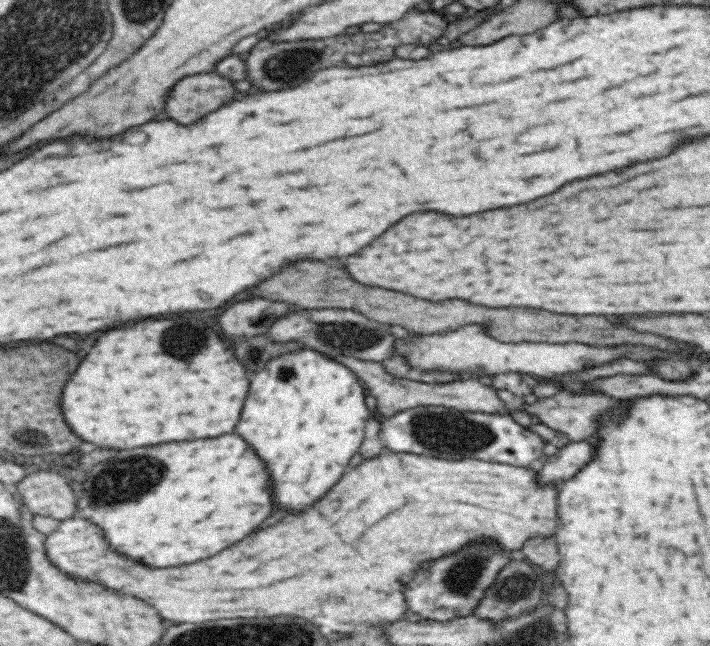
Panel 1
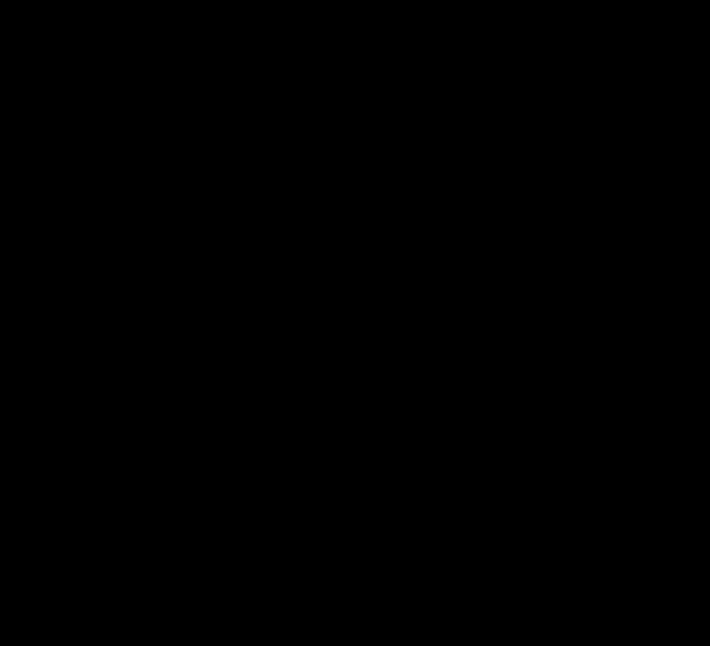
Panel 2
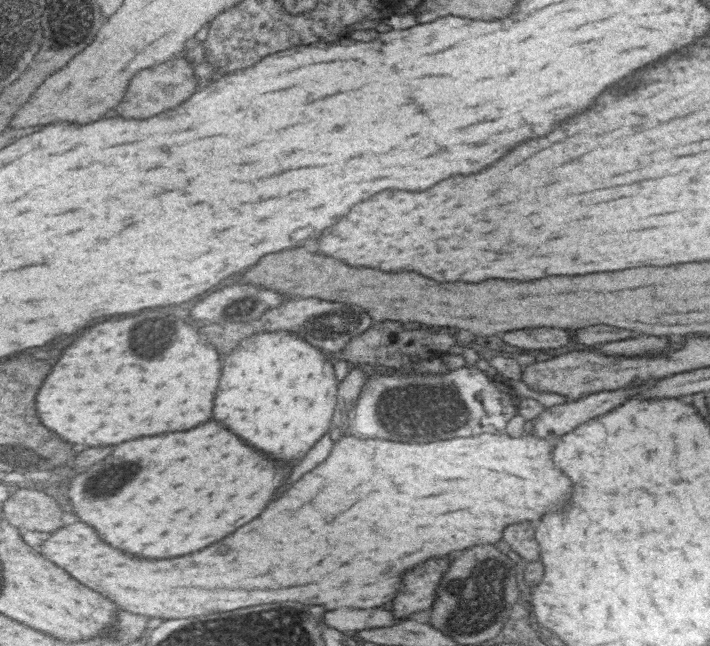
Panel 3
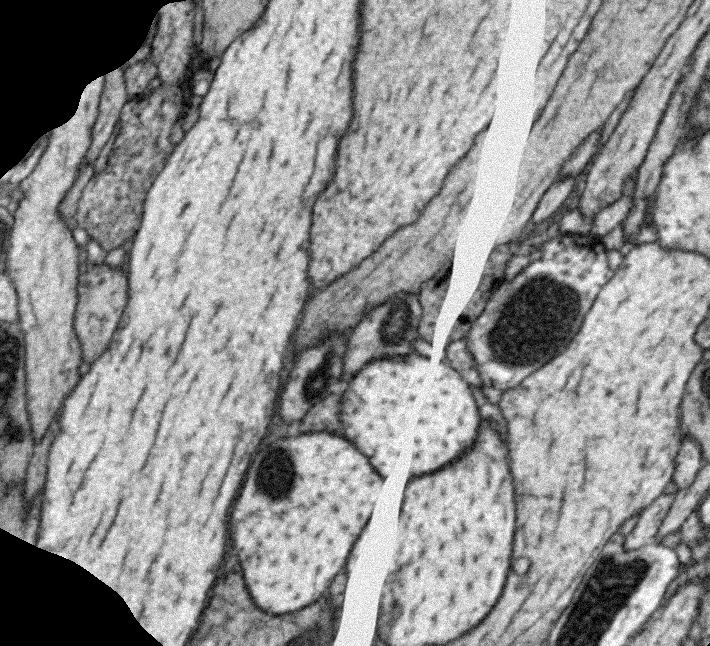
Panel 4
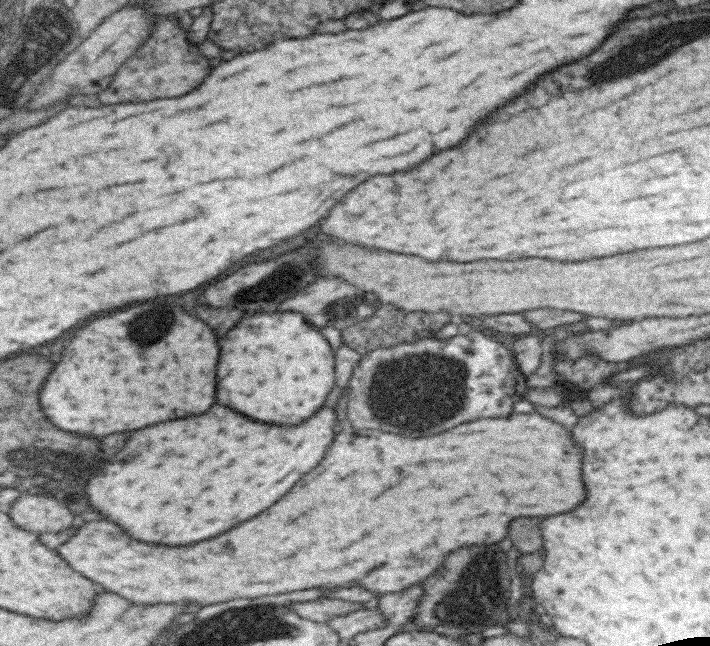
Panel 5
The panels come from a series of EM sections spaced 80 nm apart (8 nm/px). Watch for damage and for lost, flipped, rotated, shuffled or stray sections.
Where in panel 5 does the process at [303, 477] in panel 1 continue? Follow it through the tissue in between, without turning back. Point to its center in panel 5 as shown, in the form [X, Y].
[274, 367]

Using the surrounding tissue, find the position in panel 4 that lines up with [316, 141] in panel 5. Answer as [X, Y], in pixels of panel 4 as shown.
[249, 226]

